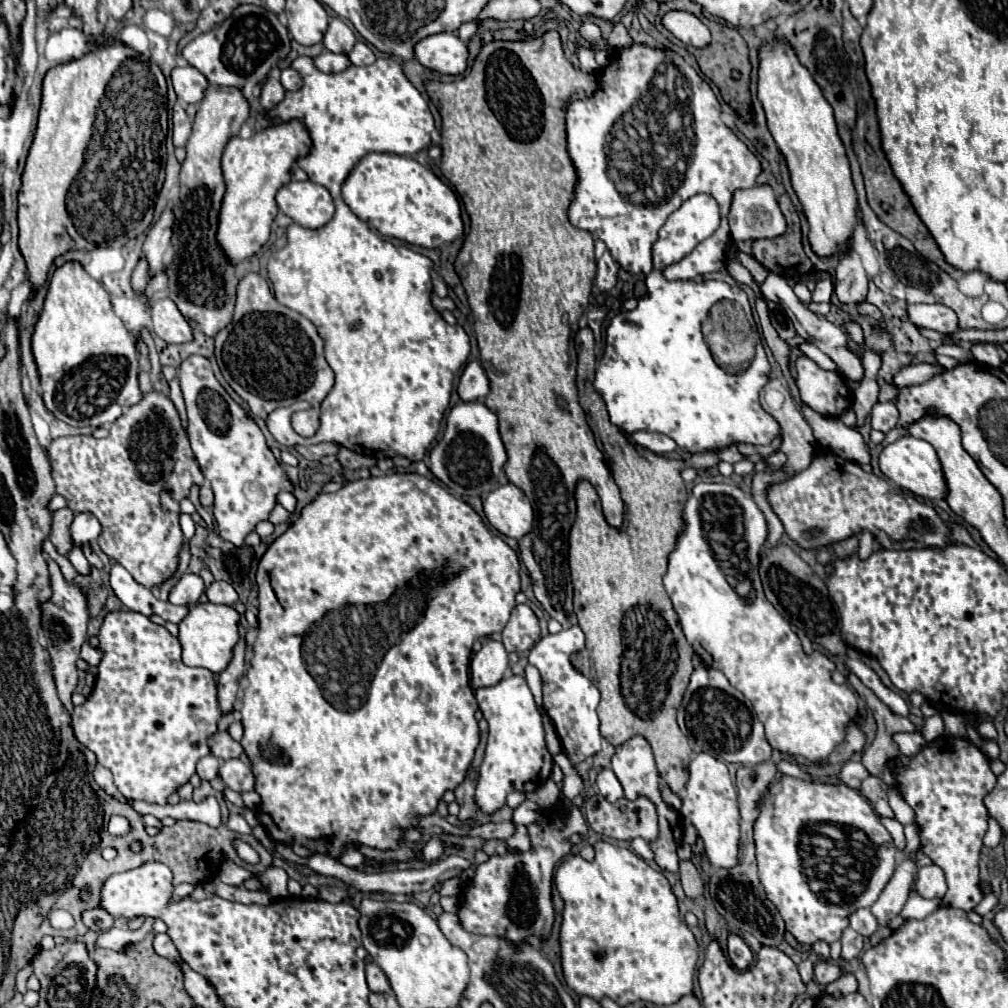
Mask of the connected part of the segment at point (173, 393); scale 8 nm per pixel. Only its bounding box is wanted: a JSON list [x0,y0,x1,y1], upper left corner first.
[168,379,188,431]

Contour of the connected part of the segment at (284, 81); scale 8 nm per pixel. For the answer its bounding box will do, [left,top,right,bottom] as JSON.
[281,67,303,91]

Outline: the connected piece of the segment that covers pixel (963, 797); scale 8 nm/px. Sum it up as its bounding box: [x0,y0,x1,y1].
[897,735,995,913]

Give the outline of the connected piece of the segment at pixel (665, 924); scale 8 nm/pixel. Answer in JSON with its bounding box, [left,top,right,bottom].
[555,841,699,1007]

